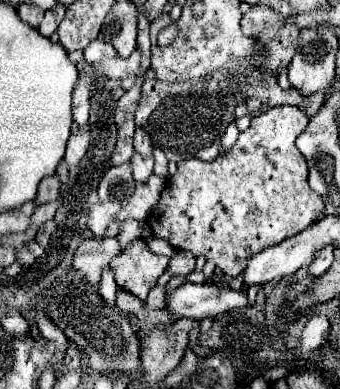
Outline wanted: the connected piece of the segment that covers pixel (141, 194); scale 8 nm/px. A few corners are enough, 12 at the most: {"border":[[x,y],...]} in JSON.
{"border":[[150,176],[136,184],[132,196],[116,214],[118,222],[146,220],[164,178]]}

